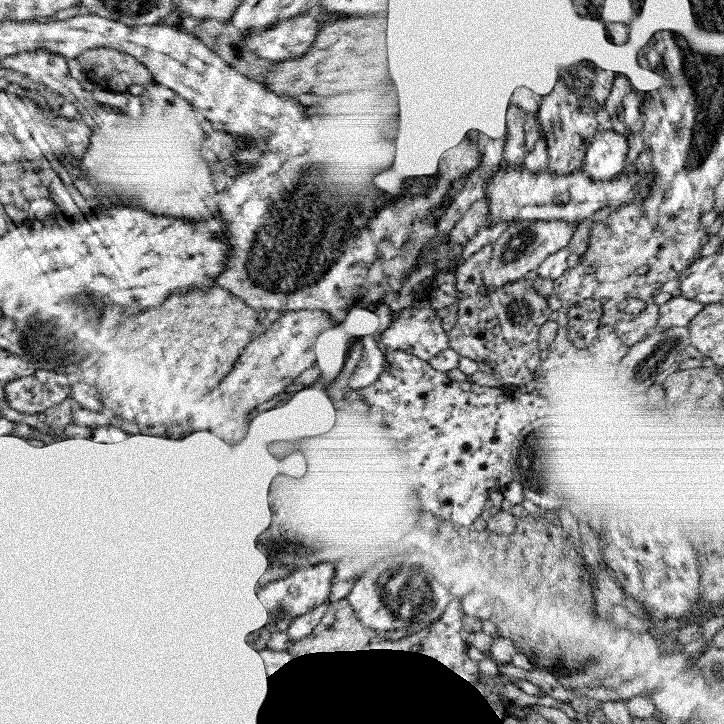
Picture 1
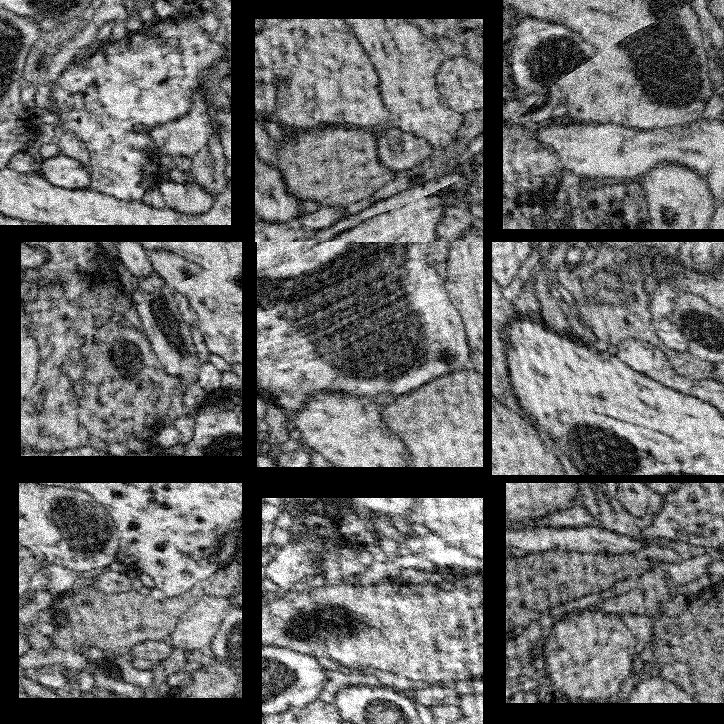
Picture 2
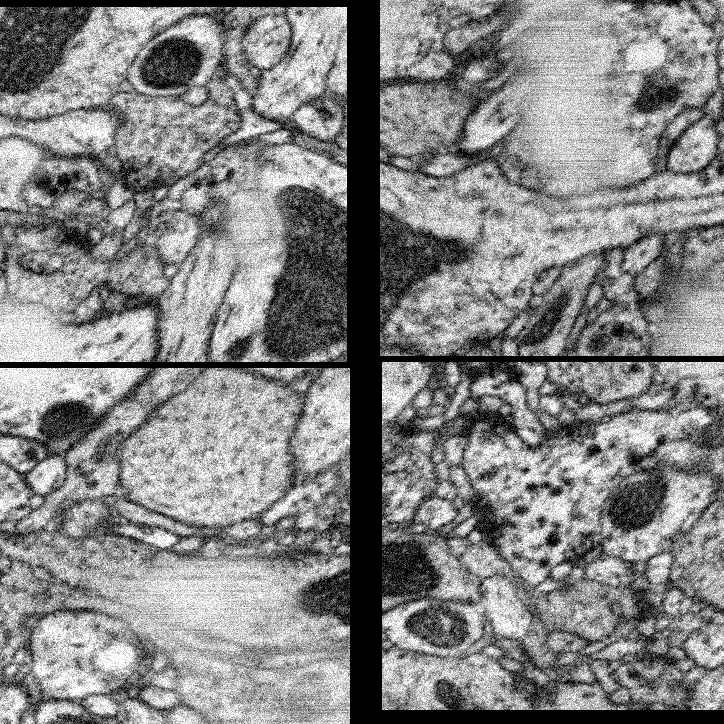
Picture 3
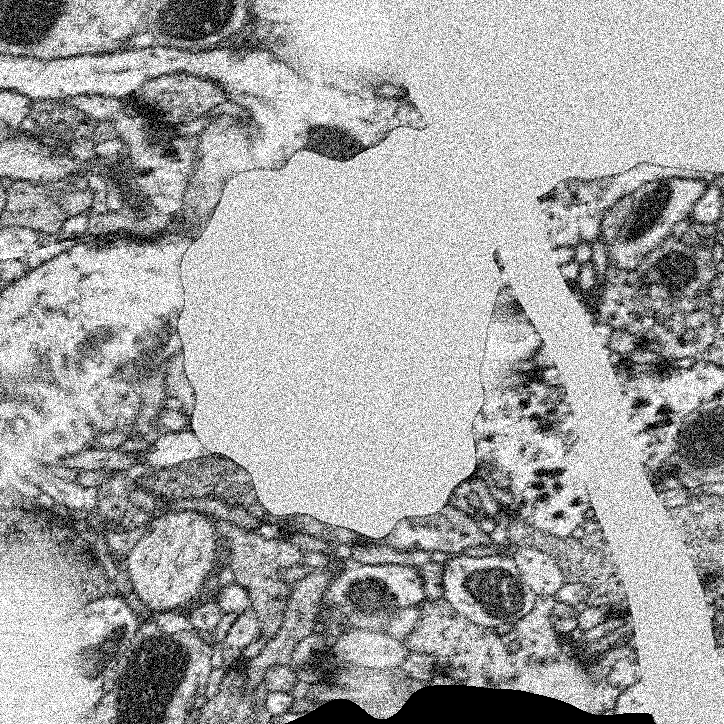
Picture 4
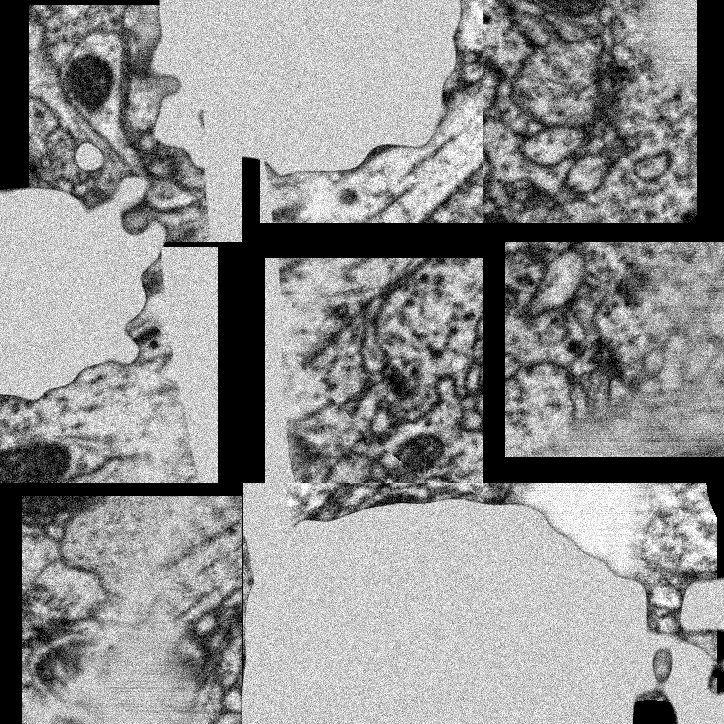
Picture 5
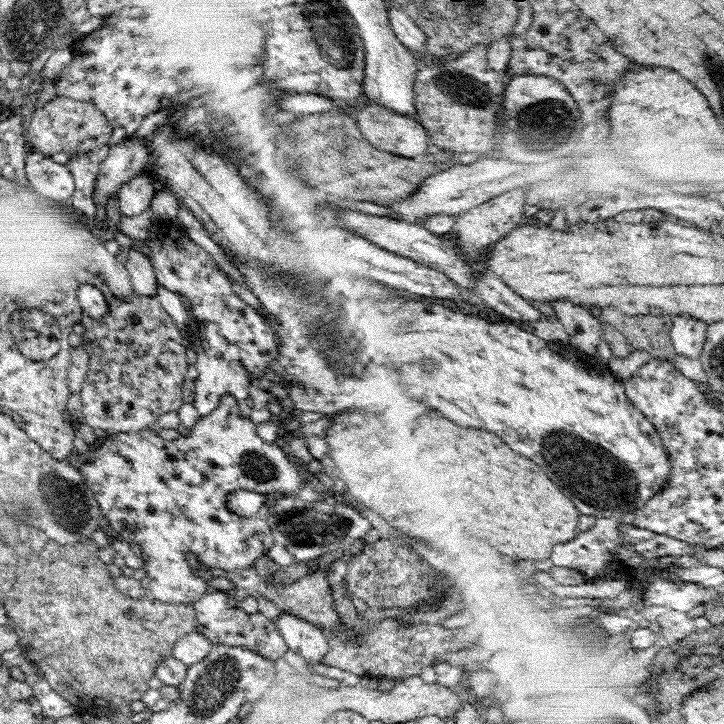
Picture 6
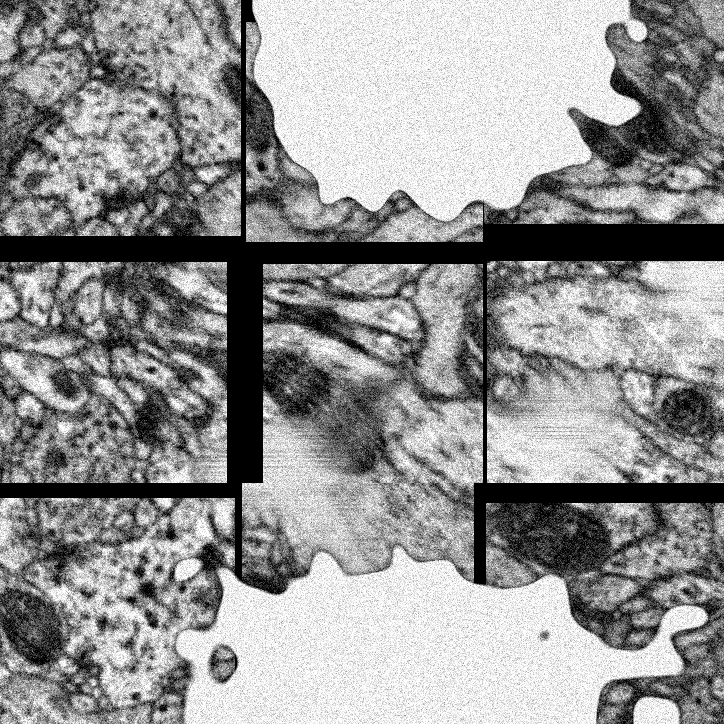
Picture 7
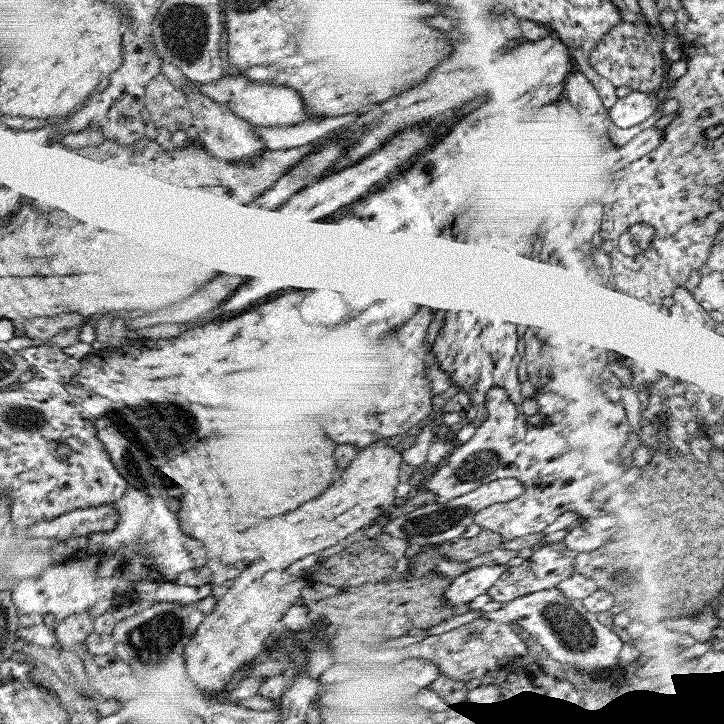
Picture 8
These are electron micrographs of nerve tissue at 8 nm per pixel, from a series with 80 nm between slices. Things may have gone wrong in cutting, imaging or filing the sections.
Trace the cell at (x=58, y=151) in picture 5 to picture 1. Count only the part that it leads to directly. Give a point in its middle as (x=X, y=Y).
(x=106, y=68)

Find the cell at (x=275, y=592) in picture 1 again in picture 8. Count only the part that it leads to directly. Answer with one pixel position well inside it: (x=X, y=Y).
(x=473, y=583)

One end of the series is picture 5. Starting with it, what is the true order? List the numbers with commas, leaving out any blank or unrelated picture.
5, 8, 6, 7, 1, 4, 2, 3

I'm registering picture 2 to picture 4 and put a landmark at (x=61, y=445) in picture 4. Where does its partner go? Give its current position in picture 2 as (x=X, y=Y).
(x=695, y=531)

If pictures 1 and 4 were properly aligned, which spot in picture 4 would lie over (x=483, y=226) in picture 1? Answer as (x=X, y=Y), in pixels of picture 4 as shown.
(x=619, y=188)

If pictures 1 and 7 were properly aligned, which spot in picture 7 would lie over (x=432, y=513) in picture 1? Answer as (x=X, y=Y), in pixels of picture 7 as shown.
(x=149, y=697)

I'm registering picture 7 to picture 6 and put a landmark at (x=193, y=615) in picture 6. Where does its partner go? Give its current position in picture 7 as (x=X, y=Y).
(x=147, y=721)

